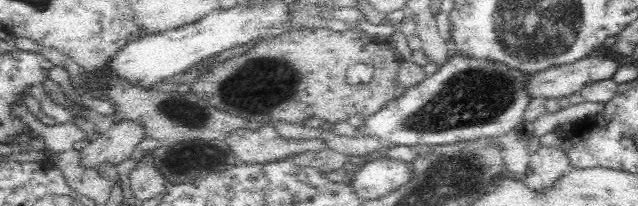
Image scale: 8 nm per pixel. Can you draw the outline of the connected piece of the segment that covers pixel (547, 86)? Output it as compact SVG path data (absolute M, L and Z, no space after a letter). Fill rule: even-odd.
M604 54L584 56L584 58L572 62L552 65L543 71L531 73L530 88L528 89L530 89L531 95L534 97L544 96L546 99L559 99L563 96L569 97L571 94L574 94L574 92L578 92L584 84L612 79L616 70L622 65L622 62L620 63L618 59L612 58L612 56L605 56Z

